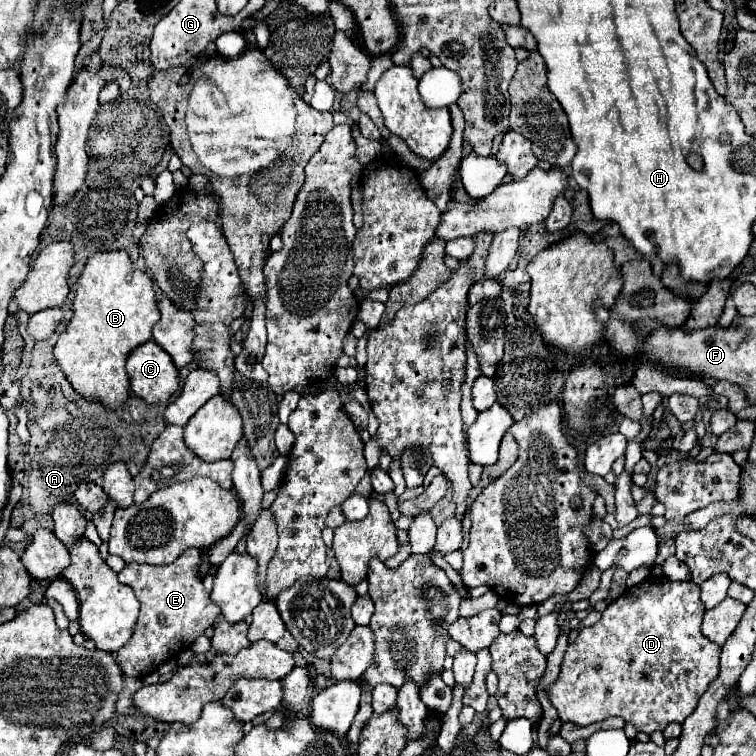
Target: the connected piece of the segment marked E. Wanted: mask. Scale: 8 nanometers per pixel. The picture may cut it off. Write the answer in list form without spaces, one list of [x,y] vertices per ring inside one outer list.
[[[186,549],[174,563],[154,567],[130,563],[118,573],[118,581],[130,585],[140,601],[140,615],[134,627],[130,641],[118,649],[116,661],[120,663],[124,675],[142,679],[156,671],[162,663],[176,659],[182,651],[186,651],[198,635],[202,635],[214,619],[220,615],[218,605],[210,601],[210,593],[204,589],[200,575],[200,549]]]

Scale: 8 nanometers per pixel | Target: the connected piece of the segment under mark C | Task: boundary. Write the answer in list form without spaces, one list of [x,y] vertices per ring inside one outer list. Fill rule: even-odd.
[[[154,341],[136,347],[126,369],[134,395],[146,403],[164,403],[178,389],[178,369],[172,357]]]

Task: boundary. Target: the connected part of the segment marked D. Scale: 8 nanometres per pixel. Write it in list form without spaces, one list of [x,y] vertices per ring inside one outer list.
[[[648,577],[646,581],[626,589],[624,595],[606,607],[596,625],[584,627],[568,645],[558,679],[546,687],[546,695],[556,707],[560,721],[590,725],[616,715],[626,723],[634,723],[638,731],[648,735],[664,731],[672,721],[682,725],[684,719],[696,709],[704,691],[718,677],[720,669],[720,647],[700,633],[704,611],[700,587],[690,581]]]

